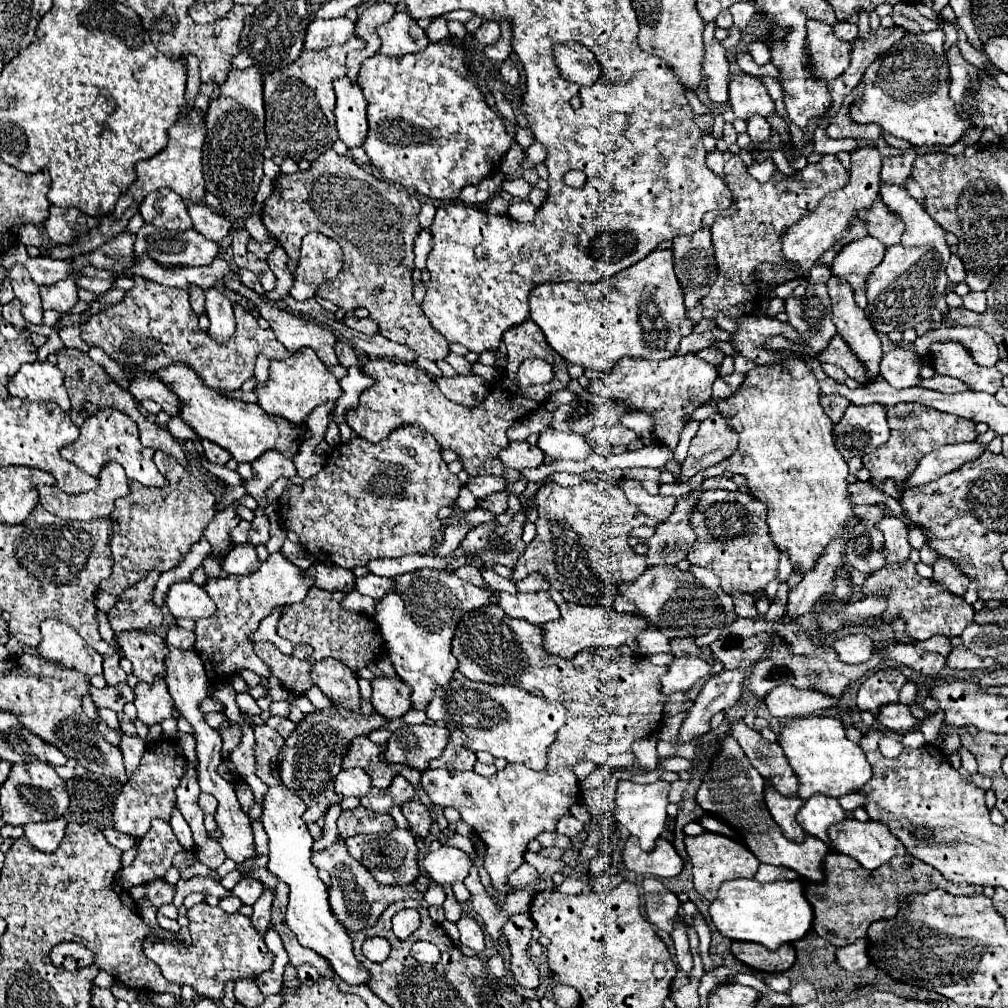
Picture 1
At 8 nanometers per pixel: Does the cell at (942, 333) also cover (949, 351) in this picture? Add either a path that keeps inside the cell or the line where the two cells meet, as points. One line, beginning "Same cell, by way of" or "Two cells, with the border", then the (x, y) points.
Two cells, with the border (928, 358), (930, 346), (934, 342), (959, 342), (966, 346), (966, 350), (969, 351), (976, 364), (983, 367), (995, 366)

